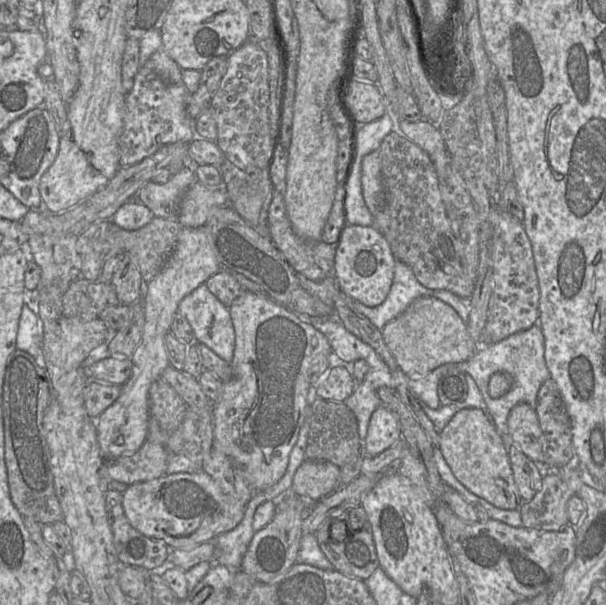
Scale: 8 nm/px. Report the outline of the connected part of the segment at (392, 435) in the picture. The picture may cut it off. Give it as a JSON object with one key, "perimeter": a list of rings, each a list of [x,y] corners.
{"perimeter":[[[385,406],[378,407],[371,415],[366,438],[363,441],[365,456],[374,457],[402,440],[397,416]]]}

